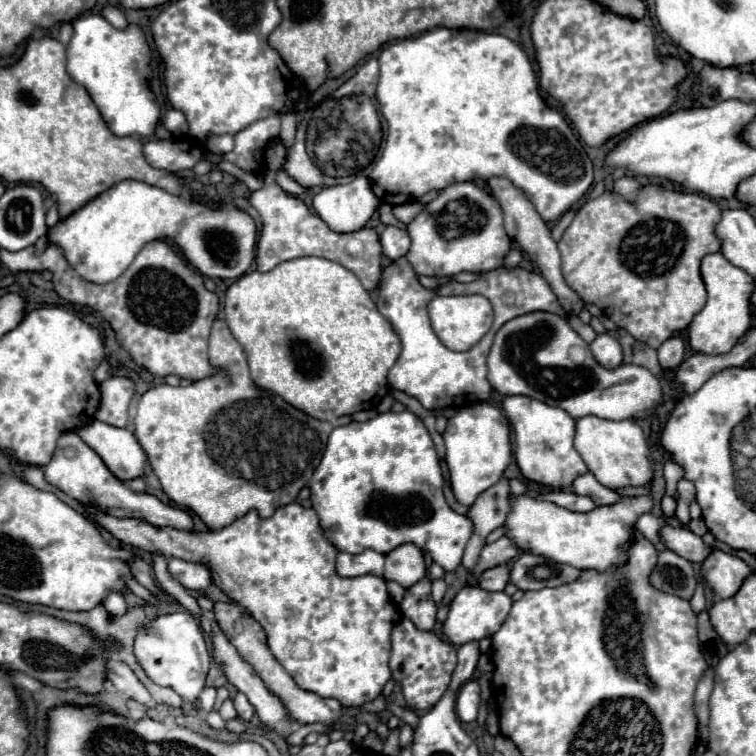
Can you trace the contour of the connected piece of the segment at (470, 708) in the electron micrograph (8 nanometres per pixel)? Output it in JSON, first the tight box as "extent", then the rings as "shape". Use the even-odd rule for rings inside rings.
{"extent":[455,681,481,723],"shape":[[[467,681],[465,685],[461,685],[457,699],[455,699],[455,711],[457,717],[465,723],[471,723],[477,719],[479,713],[479,705],[481,705],[481,689],[477,681]]]}

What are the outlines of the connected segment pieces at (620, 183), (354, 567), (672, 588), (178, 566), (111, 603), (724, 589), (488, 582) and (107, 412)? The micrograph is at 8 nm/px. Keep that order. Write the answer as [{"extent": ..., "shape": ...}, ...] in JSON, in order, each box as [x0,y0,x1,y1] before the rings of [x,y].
[{"extent":[613,177,639,199],"shape":[[[621,177],[621,179],[617,179],[615,181],[615,189],[613,191],[617,191],[619,195],[623,195],[625,199],[633,199],[635,197],[635,193],[639,191],[639,183],[635,181],[635,179],[631,179],[631,177]]]},{"extent":[337,551,383,577],"shape":[[[363,551],[359,555],[351,553],[339,553],[337,555],[337,573],[341,577],[357,577],[357,575],[383,575],[383,555],[377,551]]]},{"extent":[649,549,697,601],"shape":[[[665,549],[659,553],[657,565],[649,575],[649,583],[663,593],[677,595],[689,601],[695,593],[697,577],[695,577],[695,569],[691,561]]]},{"extent":[167,559,211,589],"shape":[[[169,559],[167,571],[175,581],[179,581],[185,589],[205,589],[211,583],[211,573],[207,567],[199,563],[189,563],[181,559]]]},{"extent":[103,591,127,615],"shape":[[[111,591],[111,593],[105,597],[103,605],[105,605],[105,609],[107,609],[109,613],[113,613],[113,615],[123,615],[123,613],[127,611],[127,605],[125,605],[123,595],[117,593],[117,591]]]},{"extent":[701,549,753,599],"shape":[[[713,549],[711,555],[703,561],[701,573],[721,599],[729,599],[741,589],[743,581],[753,573],[753,569],[739,557]]]},{"extent":[479,565,509,591],"shape":[[[497,565],[479,575],[479,587],[485,591],[503,591],[509,583],[509,565]]]},{"extent":[95,377,135,427],"shape":[[[111,377],[99,385],[101,401],[95,413],[97,421],[103,421],[113,427],[125,427],[129,419],[129,403],[135,393],[135,385],[125,377]]]}]

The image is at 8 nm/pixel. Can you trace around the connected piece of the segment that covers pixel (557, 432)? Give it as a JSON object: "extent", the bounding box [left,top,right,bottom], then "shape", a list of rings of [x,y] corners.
{"extent":[503,395,587,489],"shape":[[[523,395],[505,397],[503,409],[515,431],[515,459],[525,479],[551,489],[565,489],[571,487],[573,481],[587,471],[585,461],[573,447],[575,419],[569,417],[563,409]]]}

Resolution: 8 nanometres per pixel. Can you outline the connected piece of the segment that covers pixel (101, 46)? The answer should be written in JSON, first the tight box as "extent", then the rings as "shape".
{"extent":[67,13,161,137],"shape":[[[85,13],[73,23],[75,35],[67,47],[67,71],[75,83],[83,85],[99,107],[105,123],[117,137],[153,137],[161,111],[147,81],[151,75],[149,45],[137,25],[125,31],[115,29],[97,13]]]}

